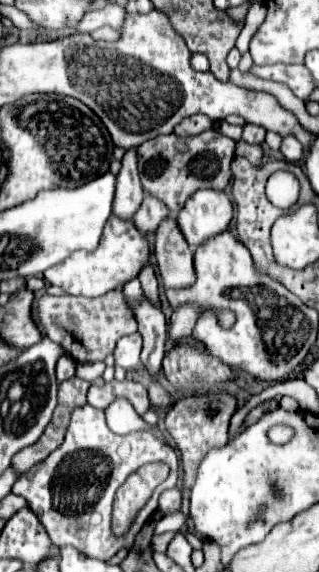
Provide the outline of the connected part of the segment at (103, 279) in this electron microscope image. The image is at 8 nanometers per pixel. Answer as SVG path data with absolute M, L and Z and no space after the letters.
M109 218L105 224L101 242L95 252L75 252L71 254L65 262L59 262L57 266L45 270L45 280L53 286L63 288L71 296L85 296L85 298L95 298L103 296L109 290L121 288L129 278L135 278L141 270L141 266L149 258L149 244L145 236L135 230L133 222L117 222L117 218Z

